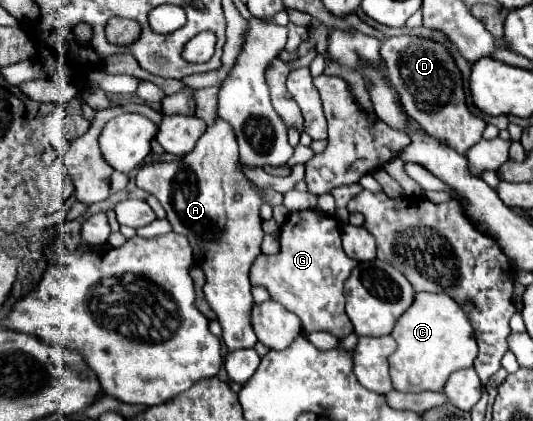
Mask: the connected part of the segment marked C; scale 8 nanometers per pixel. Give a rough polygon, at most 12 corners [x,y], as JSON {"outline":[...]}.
{"outline":[[414,293],[390,335],[392,387],[442,391],[478,355],[448,295]]}

